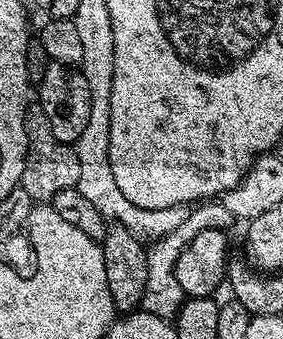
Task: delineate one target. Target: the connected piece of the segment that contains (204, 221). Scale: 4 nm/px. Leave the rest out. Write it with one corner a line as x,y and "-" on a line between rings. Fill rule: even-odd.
219,200
204,201
189,210
185,222
180,224
176,230
161,239
152,241
146,249
148,254
147,283
144,287
140,309
155,314
157,317
174,319
187,298
179,285
179,280
175,278
175,262
178,261
179,255
190,244
191,239
201,233
203,229
219,229
227,232
236,224
236,217

